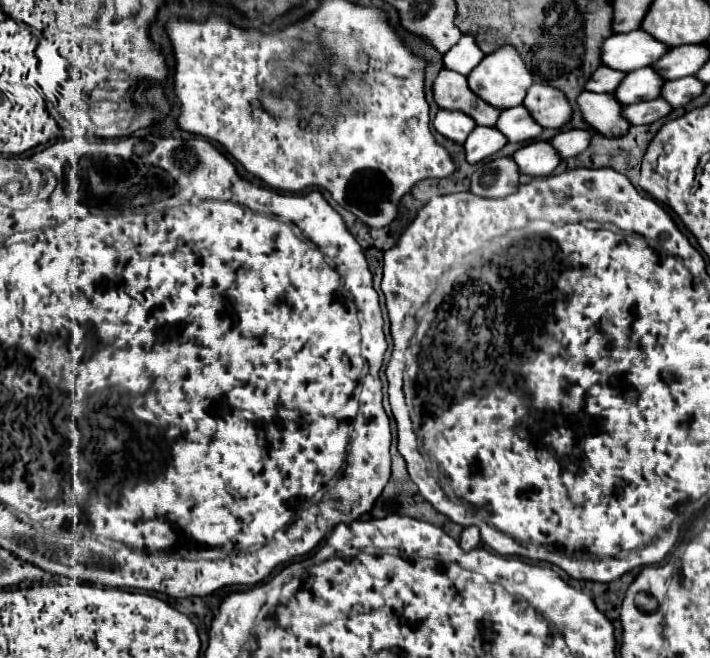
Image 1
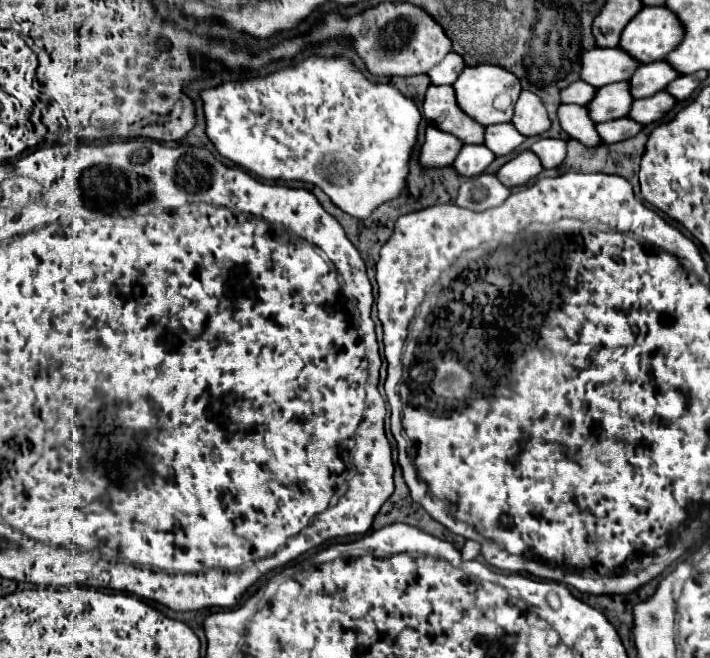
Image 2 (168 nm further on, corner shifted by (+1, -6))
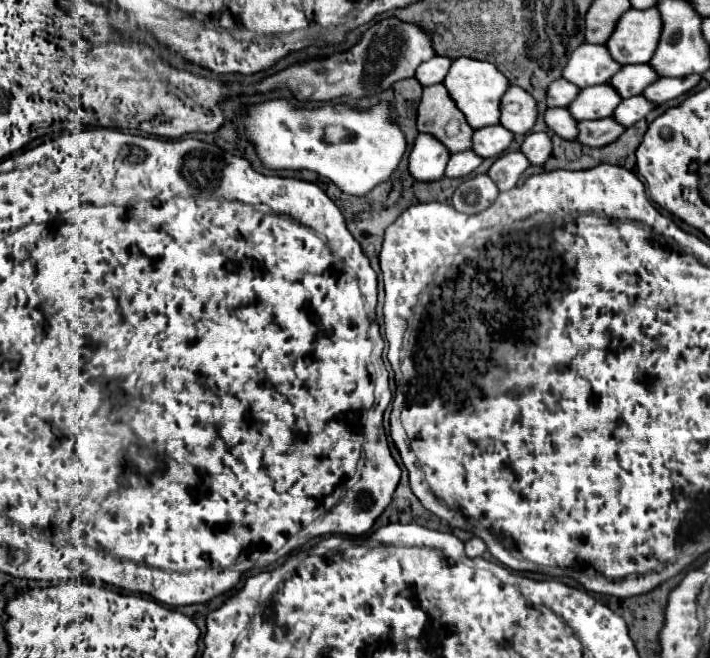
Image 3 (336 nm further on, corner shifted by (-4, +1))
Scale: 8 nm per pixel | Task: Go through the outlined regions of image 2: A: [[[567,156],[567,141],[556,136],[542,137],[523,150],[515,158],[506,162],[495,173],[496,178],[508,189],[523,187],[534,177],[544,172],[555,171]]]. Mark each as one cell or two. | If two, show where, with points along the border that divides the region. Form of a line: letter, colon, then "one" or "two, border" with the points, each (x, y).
A: two, border (529, 148), (538, 159), (546, 170)

